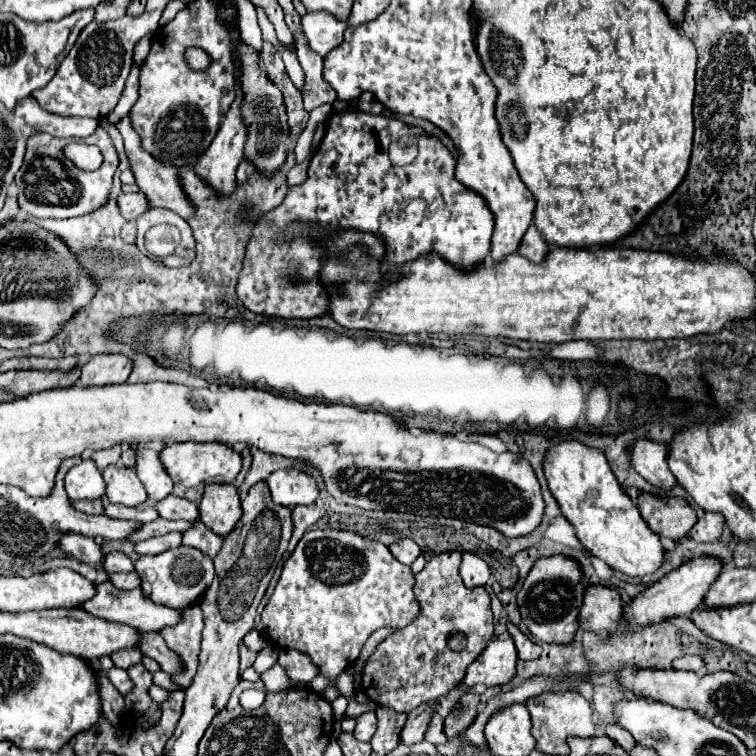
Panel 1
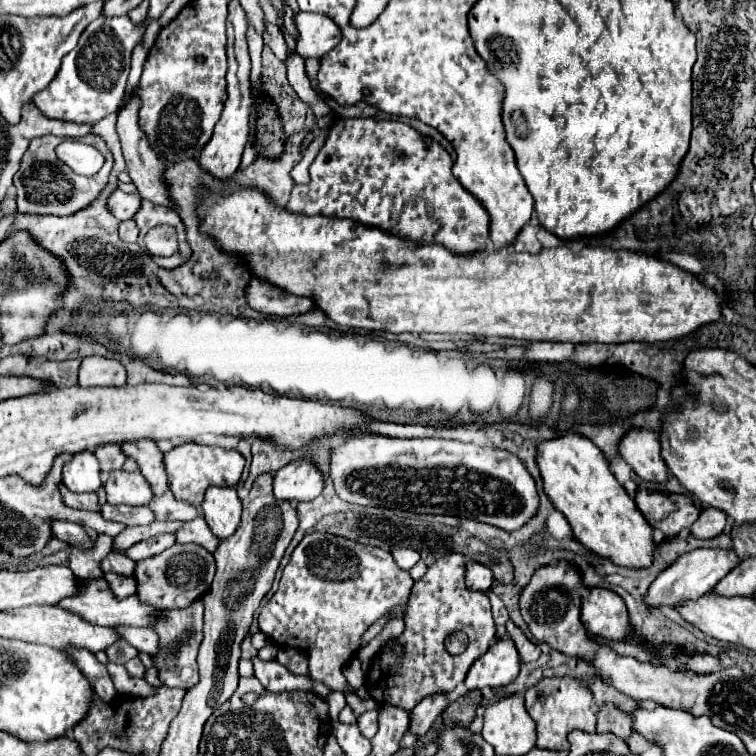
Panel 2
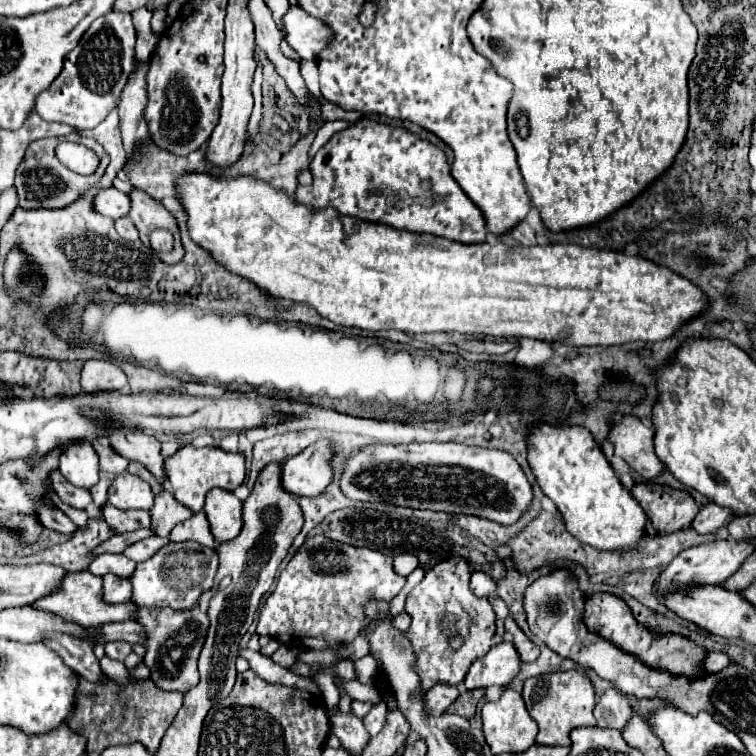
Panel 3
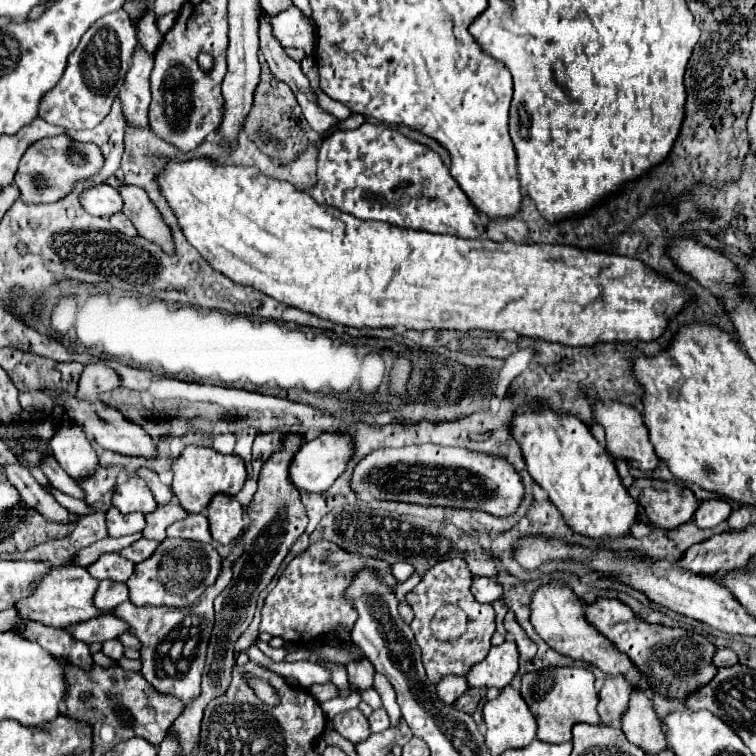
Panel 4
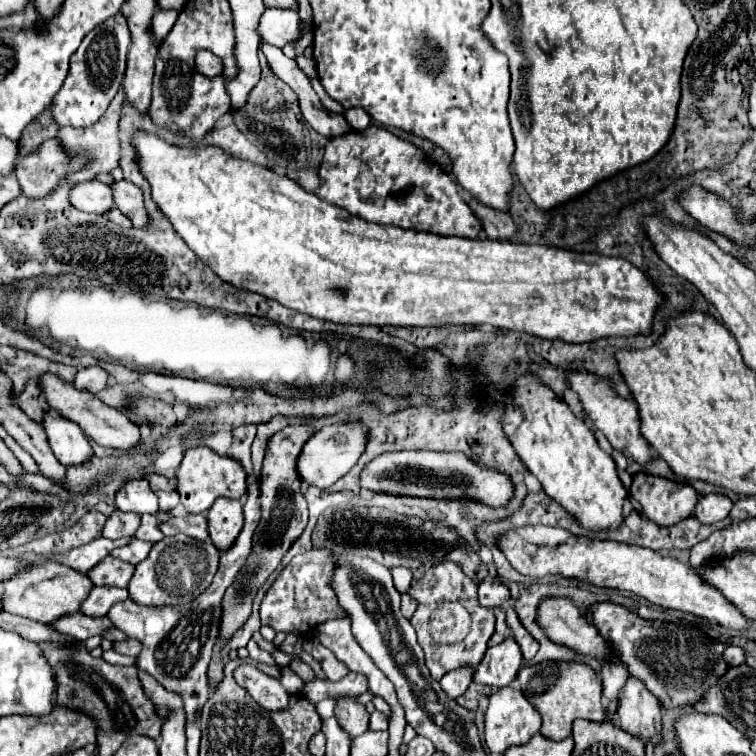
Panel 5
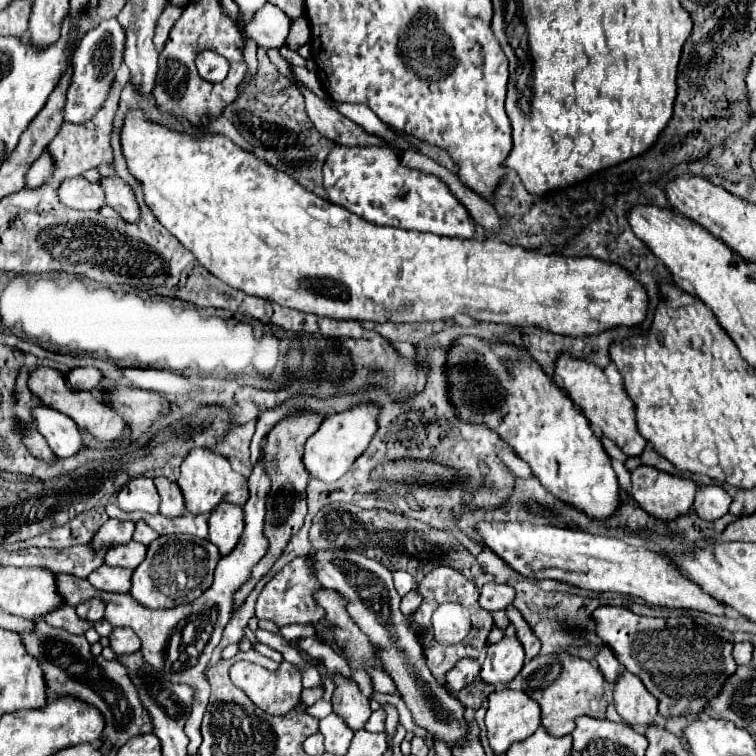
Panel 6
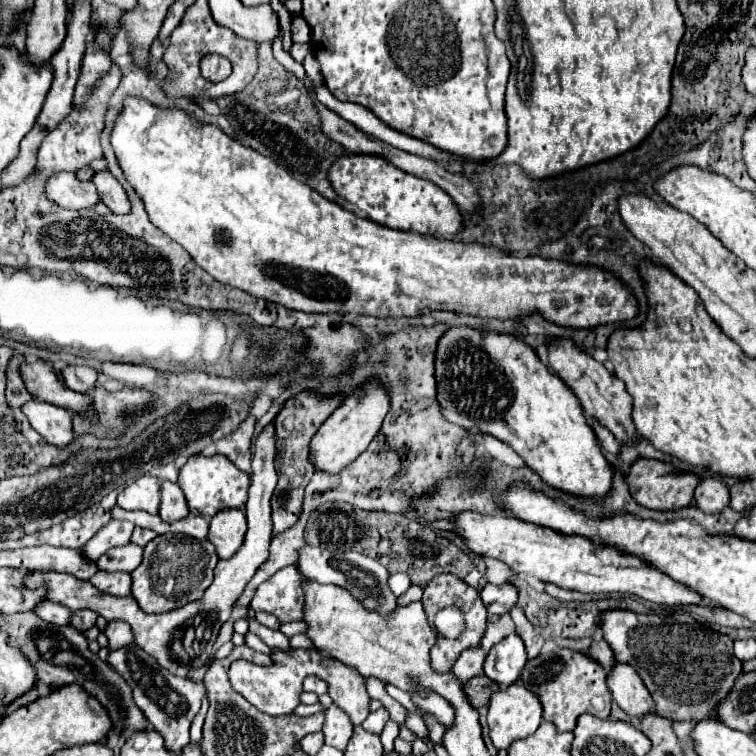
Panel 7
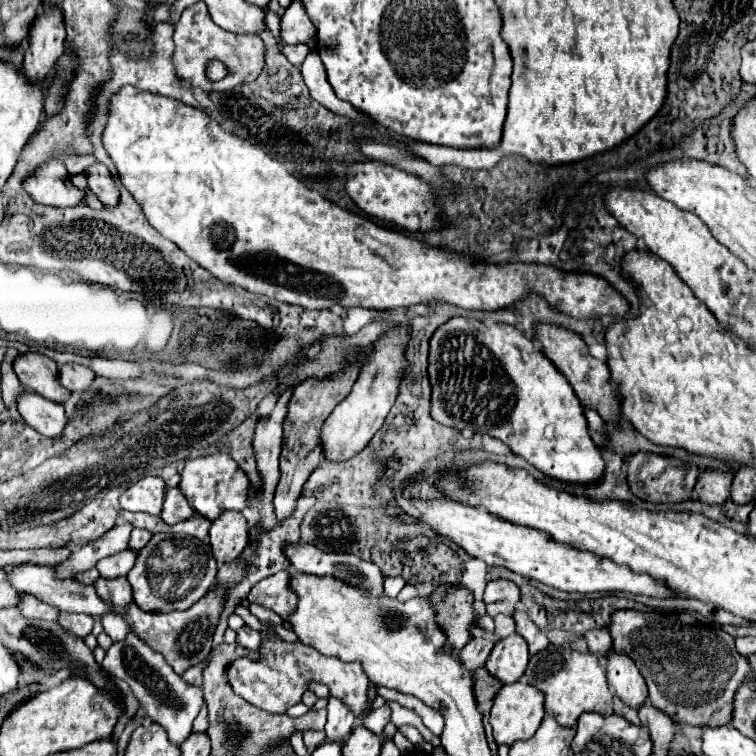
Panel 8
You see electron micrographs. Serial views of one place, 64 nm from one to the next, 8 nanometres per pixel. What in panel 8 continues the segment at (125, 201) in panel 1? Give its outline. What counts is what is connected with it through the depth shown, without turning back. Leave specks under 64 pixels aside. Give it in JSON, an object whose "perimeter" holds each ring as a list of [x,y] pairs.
{"perimeter":[[[50,162],[50,166],[44,166],[44,170],[38,170],[22,184],[24,190],[28,190],[28,194],[36,202],[60,208],[72,208],[84,204],[84,198],[88,194],[88,190],[80,190],[70,182],[70,174],[66,166],[60,162]]]}

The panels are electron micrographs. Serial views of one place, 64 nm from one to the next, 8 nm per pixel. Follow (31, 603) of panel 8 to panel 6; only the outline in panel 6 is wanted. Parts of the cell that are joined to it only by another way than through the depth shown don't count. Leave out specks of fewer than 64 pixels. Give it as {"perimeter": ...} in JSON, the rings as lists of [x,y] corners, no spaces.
{"perimeter":[[[62,606],[60,610],[54,610],[52,614],[48,614],[48,618],[44,618],[46,624],[54,626],[54,628],[62,628],[68,630],[70,634],[86,634],[90,628],[94,628],[94,622],[82,620],[76,610],[72,606]]]}

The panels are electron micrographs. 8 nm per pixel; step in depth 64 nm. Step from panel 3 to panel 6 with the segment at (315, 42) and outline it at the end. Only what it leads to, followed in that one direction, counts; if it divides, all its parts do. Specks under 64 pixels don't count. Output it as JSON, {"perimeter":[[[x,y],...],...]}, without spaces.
{"perimeter":[[[266,4],[264,10],[258,10],[256,18],[248,22],[246,34],[252,40],[256,40],[258,46],[280,48],[288,38],[290,26],[292,26],[292,18],[288,14],[284,14],[280,8],[272,4]]]}

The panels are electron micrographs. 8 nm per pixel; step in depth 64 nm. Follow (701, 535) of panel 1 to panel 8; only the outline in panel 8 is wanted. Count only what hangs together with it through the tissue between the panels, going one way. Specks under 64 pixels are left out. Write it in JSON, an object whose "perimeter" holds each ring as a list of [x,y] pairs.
{"perimeter":[[[706,472],[698,478],[698,484],[694,488],[696,498],[704,504],[724,504],[730,498],[730,474],[718,474],[718,472]]]}

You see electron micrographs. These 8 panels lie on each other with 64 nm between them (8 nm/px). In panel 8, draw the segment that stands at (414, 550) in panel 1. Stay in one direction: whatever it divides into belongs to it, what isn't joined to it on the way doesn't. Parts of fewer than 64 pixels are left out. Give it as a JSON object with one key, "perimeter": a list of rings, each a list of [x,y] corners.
{"perimeter":[[[390,576],[384,580],[384,592],[390,596],[390,598],[396,598],[398,592],[406,586],[406,580],[402,576]]]}

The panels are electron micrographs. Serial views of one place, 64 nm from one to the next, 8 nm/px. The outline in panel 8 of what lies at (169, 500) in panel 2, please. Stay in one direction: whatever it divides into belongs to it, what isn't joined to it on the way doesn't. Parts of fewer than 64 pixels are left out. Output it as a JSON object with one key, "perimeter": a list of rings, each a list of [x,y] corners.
{"perimeter":[[[134,528],[134,530],[132,530],[132,538],[130,538],[130,542],[128,542],[128,548],[130,548],[130,550],[142,550],[142,548],[148,544],[150,538],[152,538],[152,534],[150,534],[148,530]]]}

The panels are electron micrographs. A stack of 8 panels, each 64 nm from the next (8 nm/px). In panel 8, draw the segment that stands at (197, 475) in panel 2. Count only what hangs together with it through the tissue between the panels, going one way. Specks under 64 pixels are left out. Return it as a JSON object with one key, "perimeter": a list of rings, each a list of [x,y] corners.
{"perimeter":[[[226,452],[186,460],[186,466],[180,474],[180,490],[188,504],[208,520],[216,520],[224,510],[244,510],[248,506],[248,486],[248,476]]]}

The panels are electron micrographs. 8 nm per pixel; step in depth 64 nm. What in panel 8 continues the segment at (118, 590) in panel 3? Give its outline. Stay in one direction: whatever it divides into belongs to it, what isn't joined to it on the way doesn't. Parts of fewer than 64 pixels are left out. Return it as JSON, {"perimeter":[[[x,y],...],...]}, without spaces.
{"perimeter":[[[60,614],[60,626],[64,626],[66,630],[72,630],[72,634],[84,638],[92,632],[92,624],[94,618],[90,614]]]}

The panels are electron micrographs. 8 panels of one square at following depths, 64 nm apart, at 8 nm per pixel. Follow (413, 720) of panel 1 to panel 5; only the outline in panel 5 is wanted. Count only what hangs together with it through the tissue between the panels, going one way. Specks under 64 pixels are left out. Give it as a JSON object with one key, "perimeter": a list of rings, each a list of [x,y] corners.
{"perimeter":[[[464,668],[464,670],[452,670],[452,672],[448,672],[440,680],[440,686],[448,694],[448,698],[456,700],[458,696],[462,696],[466,692],[466,688],[468,688],[470,682],[472,682],[472,668]]]}

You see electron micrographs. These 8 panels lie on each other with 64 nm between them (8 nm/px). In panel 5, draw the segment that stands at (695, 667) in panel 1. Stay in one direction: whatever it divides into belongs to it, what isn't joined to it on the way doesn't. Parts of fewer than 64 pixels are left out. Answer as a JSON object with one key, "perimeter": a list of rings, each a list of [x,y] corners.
{"perimeter":[[[728,646],[726,650],[724,650],[724,662],[732,668],[732,666],[740,666],[742,662],[744,662],[744,652],[742,652],[742,648],[738,648],[738,646]]]}

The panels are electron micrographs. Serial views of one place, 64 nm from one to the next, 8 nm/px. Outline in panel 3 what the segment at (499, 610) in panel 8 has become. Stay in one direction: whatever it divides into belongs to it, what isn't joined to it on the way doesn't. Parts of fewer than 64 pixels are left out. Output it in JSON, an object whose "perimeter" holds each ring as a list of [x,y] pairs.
{"perimeter":[[[474,570],[472,578],[470,578],[470,588],[476,596],[494,596],[496,592],[496,582],[490,574],[482,572],[482,570]]]}

